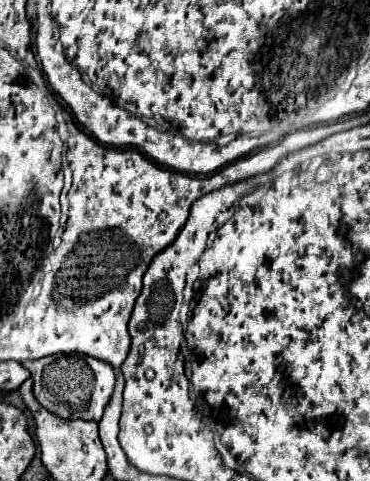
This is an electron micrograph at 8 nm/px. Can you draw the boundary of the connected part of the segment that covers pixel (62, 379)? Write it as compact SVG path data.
M55 356L23 362L23 366L31 372L35 380L33 392L37 402L61 418L83 418L99 422L103 408L107 406L113 392L115 384L113 366L103 360L95 360L91 356L85 358L87 364L53 364L53 360Z

